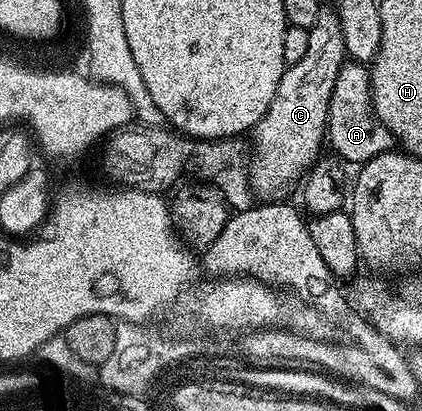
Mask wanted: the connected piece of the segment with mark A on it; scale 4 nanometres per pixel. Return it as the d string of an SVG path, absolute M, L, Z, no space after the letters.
M348 59L341 66L337 80L333 82L333 94L329 98L326 143L344 165L362 166L373 158L392 151L396 147L395 136L375 116L371 105L371 74L366 63Z

